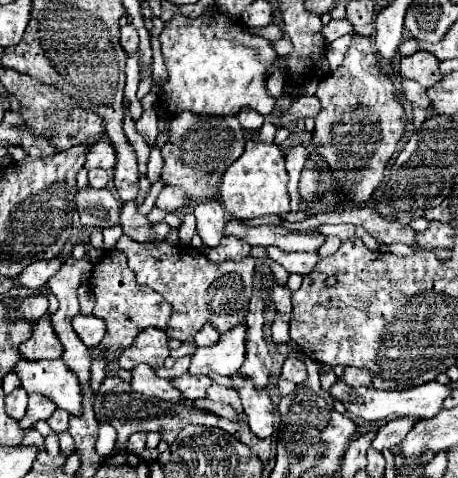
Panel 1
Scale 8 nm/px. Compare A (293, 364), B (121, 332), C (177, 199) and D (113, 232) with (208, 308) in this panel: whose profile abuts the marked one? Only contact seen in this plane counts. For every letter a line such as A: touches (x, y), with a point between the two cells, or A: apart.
A: apart
B: touches (147, 285)
C: apart
D: touches (118, 239)

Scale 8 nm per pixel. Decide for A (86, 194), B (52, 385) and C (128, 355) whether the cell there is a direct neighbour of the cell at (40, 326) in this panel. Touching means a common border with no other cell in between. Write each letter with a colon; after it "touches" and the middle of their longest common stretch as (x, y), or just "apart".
A: apart
B: touches (40, 358)
C: apart

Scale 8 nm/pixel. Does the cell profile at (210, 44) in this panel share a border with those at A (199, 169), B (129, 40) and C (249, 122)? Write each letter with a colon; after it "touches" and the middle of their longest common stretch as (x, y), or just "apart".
A: touches (202, 114)
B: apart
C: touches (251, 109)

